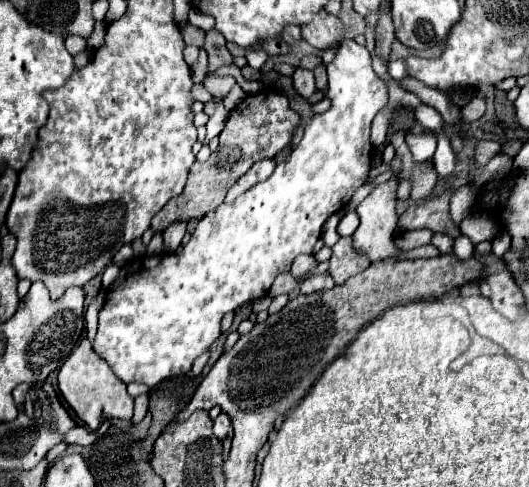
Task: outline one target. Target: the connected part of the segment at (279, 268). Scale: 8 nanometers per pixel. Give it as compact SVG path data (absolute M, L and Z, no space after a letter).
M344 40L336 50L334 60L328 64L326 96L332 106L324 114L314 114L306 126L300 144L292 154L276 164L274 174L252 186L232 204L220 204L214 212L206 214L190 242L180 254L144 256L120 268L118 278L106 296L100 310L100 324L94 338L94 352L106 360L112 372L126 384L142 382L156 386L158 382L184 376L190 372L192 362L210 350L220 338L220 320L226 312L254 302L268 294L274 278L288 272L298 254L314 254L314 244L322 234L324 222L338 212L356 188L360 188L370 172L370 124L374 116L388 104L388 88L384 80L372 70L370 52L354 40Z

